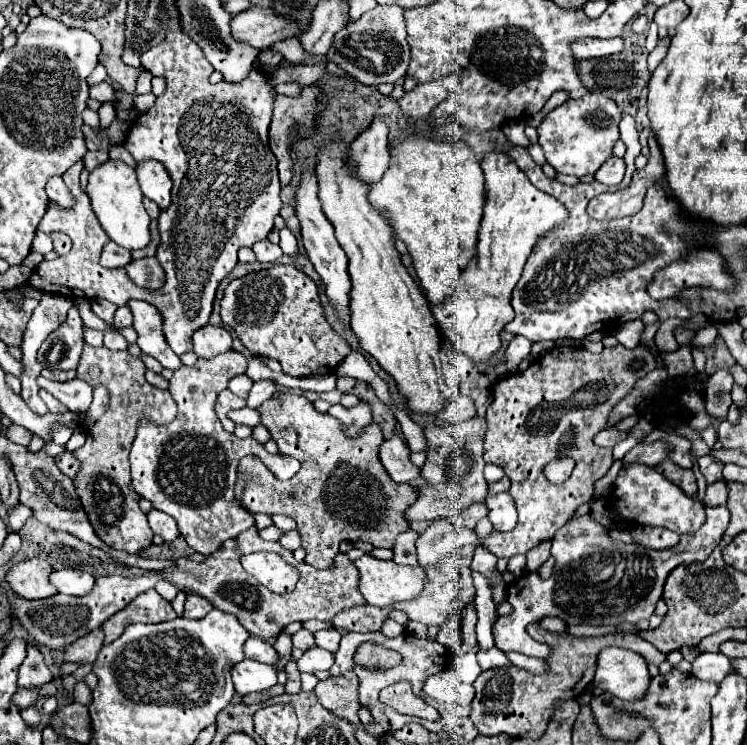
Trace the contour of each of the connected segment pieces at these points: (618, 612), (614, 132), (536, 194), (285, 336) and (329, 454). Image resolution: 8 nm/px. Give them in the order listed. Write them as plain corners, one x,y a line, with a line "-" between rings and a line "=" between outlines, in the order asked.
726,506
706,507
706,523
696,531
696,537
680,537
680,543
672,549
656,551
636,543
626,545
622,541
614,541
608,535
608,529
596,523
590,513
568,521
552,537
552,557
556,559
556,565
550,579
544,581
536,573
524,573
506,587
508,603
514,611
496,621
496,647
502,651
518,651
530,657
546,659
550,653
548,645
534,641
526,633
526,625
540,621
542,617
560,617
568,625
636,625
638,621
648,619
662,597
670,571
682,563
706,561
720,543
729,522
730,513
=
586,93
580,99
568,99
564,105
550,111
538,125
538,143
546,155
546,161
558,171
574,177
594,175
596,169
612,155
618,133
620,109
604,93
=
504,151
488,153
482,159
482,171
488,197
478,233
478,253
462,271
454,295
432,307
434,319
448,343
474,363
488,361
500,349
500,331
514,319
510,295
534,243
568,217
564,205
536,189
=
274,265
264,271
250,273
246,277
230,281
222,297
222,321
236,331
242,345
254,355
268,355
282,365
282,373
290,377
308,377
308,375
332,375
338,363
350,353
348,343
338,337
332,327
326,323
324,311
320,307
316,283
298,271
292,265
=
276,391
256,411
260,413
260,423
276,441
278,451
296,457
302,469
290,481
278,481
260,459
240,459
238,479
246,481
242,503
252,515
282,513
292,517
302,547
306,549
306,563
320,569
330,567
342,541
366,541
374,547
392,549
396,537
410,529
404,513
414,505
416,493
410,485
392,481
380,465
378,447
384,437
378,425
370,423
356,441
348,441
348,437
340,433
340,423
334,417
318,413
314,405
298,393

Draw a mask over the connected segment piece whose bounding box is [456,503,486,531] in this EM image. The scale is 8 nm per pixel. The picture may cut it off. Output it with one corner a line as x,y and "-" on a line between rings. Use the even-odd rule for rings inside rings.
480,503
480,505
474,505
472,509
470,509
470,517
468,517
468,521
464,521
464,523
456,523
458,527
466,527
466,529
474,529
474,525
482,519
486,515
486,505
484,503

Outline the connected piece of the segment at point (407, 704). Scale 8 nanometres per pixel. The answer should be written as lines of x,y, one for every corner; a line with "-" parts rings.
406,681
394,683
394,685
383,689
380,692
380,701
402,715
414,715
414,717
422,717
428,721
440,719
438,711
432,705
428,705
426,701
418,699

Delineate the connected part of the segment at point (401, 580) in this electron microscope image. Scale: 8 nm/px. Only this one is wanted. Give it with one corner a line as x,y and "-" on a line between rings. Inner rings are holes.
364,555
356,561
356,567
360,571
360,593
364,595
364,599
370,603
370,605
376,605
376,607
390,607
394,603
400,603
400,601
410,601
410,599
416,599
422,589
424,589
424,570
426,569
438,569
440,571
440,565
448,565
448,557
442,559
438,565
434,567
424,568
420,567
408,567
408,565
398,565
394,561
380,561
380,559
374,559
370,555

